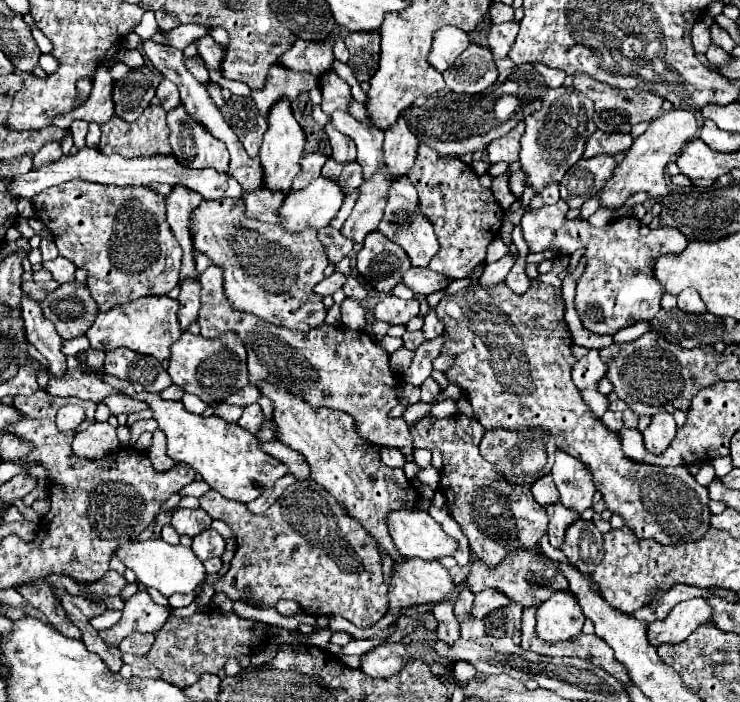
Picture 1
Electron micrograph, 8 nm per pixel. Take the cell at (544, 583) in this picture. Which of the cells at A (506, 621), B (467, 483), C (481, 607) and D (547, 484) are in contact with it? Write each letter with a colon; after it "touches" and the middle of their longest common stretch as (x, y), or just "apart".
A: touches (517, 603)
B: touches (507, 556)
C: touches (496, 590)
D: apart

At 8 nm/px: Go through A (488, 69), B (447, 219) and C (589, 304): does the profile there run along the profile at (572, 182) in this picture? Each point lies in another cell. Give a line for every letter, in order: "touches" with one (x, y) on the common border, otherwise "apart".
A: apart
B: apart
C: touches (566, 203)

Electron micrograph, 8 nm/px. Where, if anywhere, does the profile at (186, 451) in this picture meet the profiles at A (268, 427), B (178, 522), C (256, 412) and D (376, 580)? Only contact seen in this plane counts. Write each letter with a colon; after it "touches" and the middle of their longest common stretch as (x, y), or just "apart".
A: touches (258, 438)
B: apart
C: touches (244, 429)
D: touches (227, 498)

